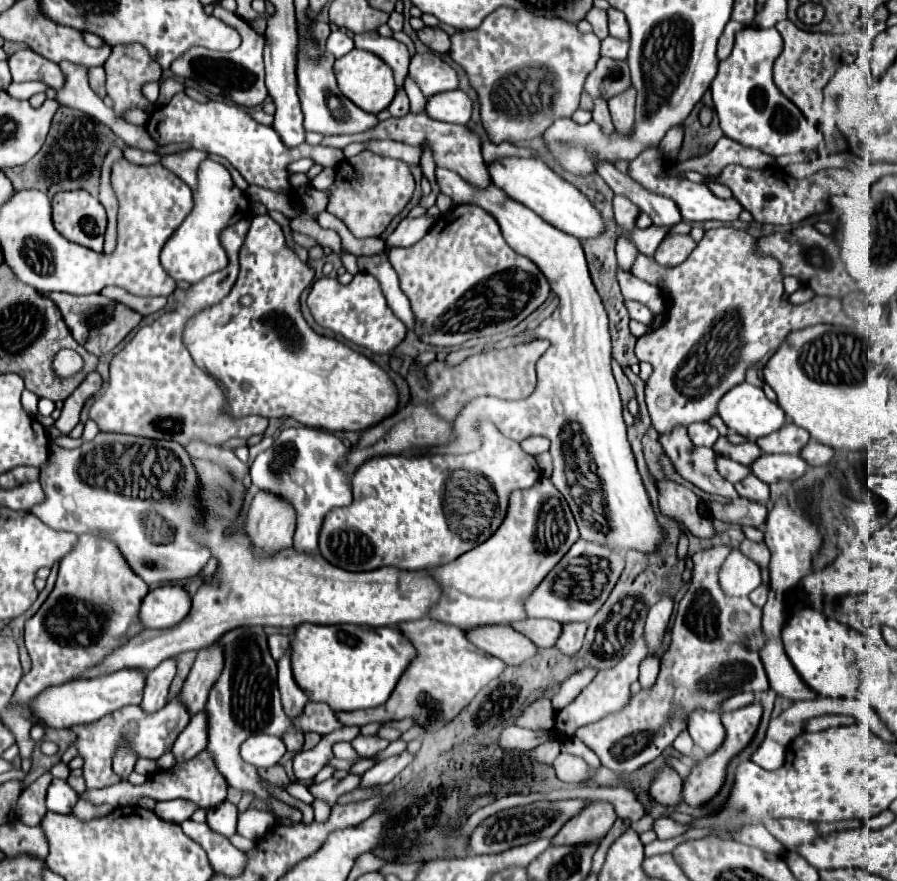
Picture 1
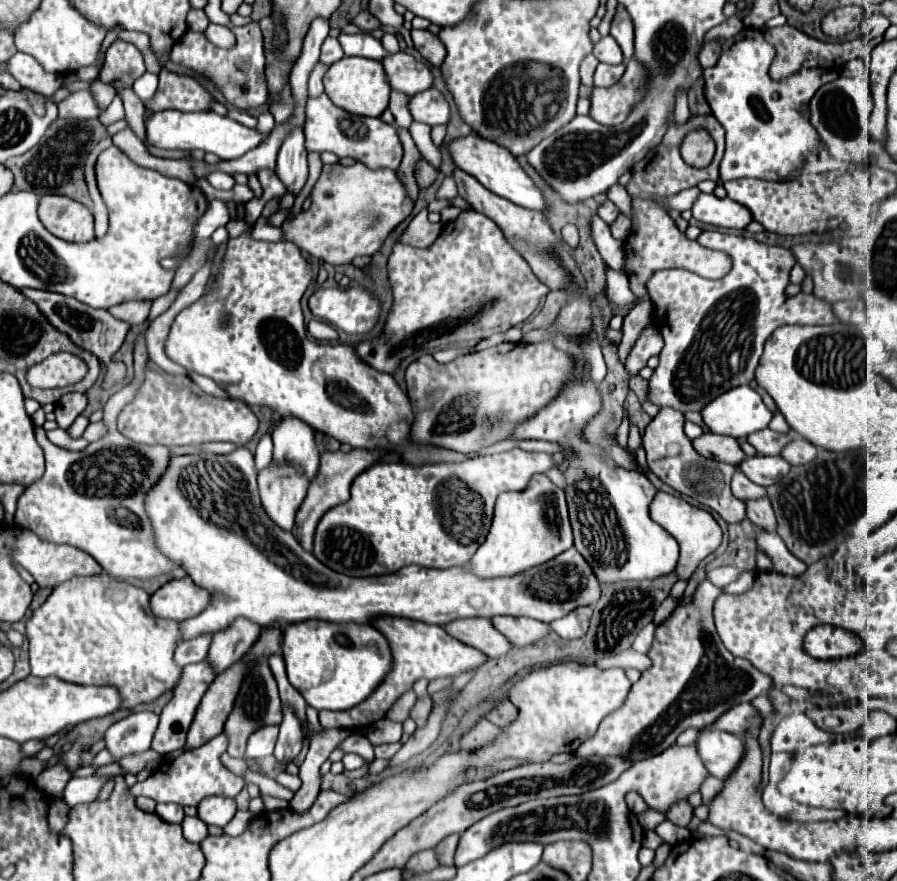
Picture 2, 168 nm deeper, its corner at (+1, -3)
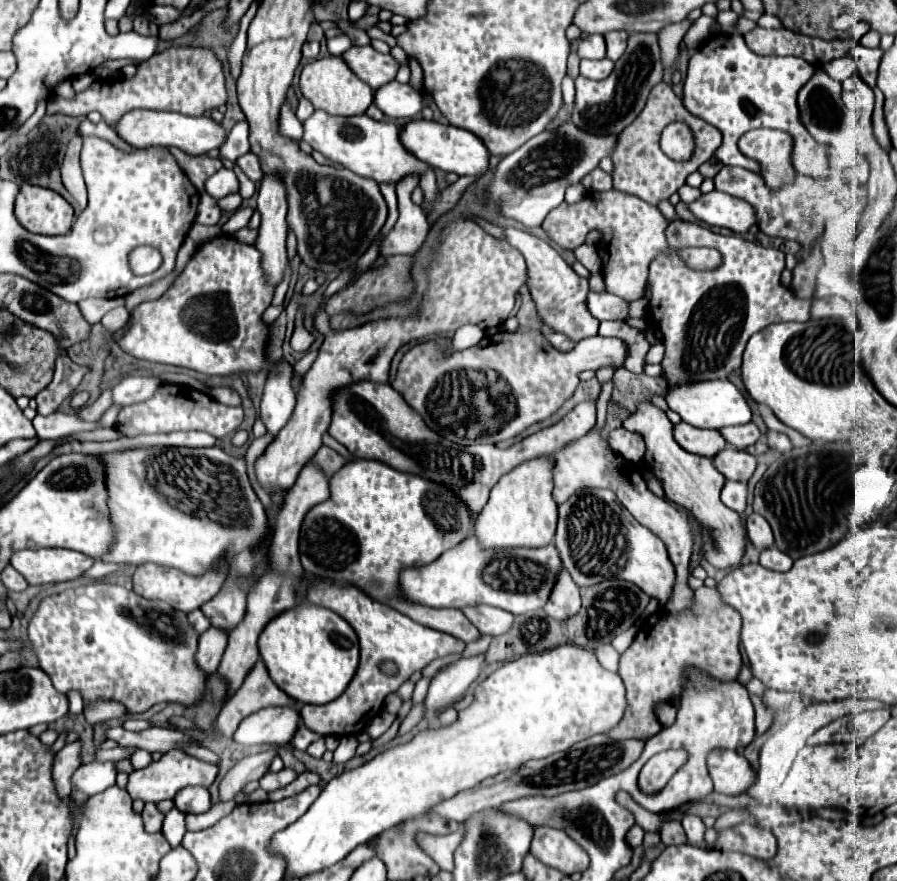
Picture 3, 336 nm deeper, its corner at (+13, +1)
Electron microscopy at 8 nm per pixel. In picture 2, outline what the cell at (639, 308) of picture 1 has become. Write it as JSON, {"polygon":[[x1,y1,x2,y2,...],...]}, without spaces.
{"polygon":[[605,268,605,278,607,278,607,298,613,300,615,304,629,304,635,302,633,292,629,290,629,280,627,276,623,276,621,272,613,270,613,268]]}

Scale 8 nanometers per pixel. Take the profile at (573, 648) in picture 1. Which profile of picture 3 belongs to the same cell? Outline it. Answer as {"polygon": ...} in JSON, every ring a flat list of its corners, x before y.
{"polygon":[[563,570,549,602,545,604,545,612,555,618,555,620,569,620,571,616,575,616,581,608,581,596,579,596,579,586,571,580,569,572]]}

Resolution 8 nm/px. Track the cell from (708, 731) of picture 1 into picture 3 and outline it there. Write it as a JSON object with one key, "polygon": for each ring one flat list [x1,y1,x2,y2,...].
{"polygon":[[711,750,707,770,715,784,715,792,721,794,743,794,755,782,753,768,737,750]]}

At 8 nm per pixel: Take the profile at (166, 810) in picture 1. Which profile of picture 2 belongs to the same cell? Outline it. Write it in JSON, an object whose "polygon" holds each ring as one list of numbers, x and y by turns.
{"polygon":[[157,804,157,810,155,810,165,822,171,822,171,824,181,824,181,820,185,818,183,814,183,806,177,806,177,804]]}

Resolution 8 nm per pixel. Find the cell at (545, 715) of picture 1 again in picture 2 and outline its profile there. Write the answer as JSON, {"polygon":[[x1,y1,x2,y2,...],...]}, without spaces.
{"polygon":[[507,698,501,700,489,714,485,714,485,718,487,718,489,722,497,724,497,726,505,726,505,724,509,724,515,716,517,716,517,708,515,708]]}

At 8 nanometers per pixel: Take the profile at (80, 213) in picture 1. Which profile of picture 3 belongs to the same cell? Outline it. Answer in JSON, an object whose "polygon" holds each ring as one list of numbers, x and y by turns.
{"polygon":[[25,184,15,202,17,220,35,234,67,234,73,226,73,206,57,192]]}

